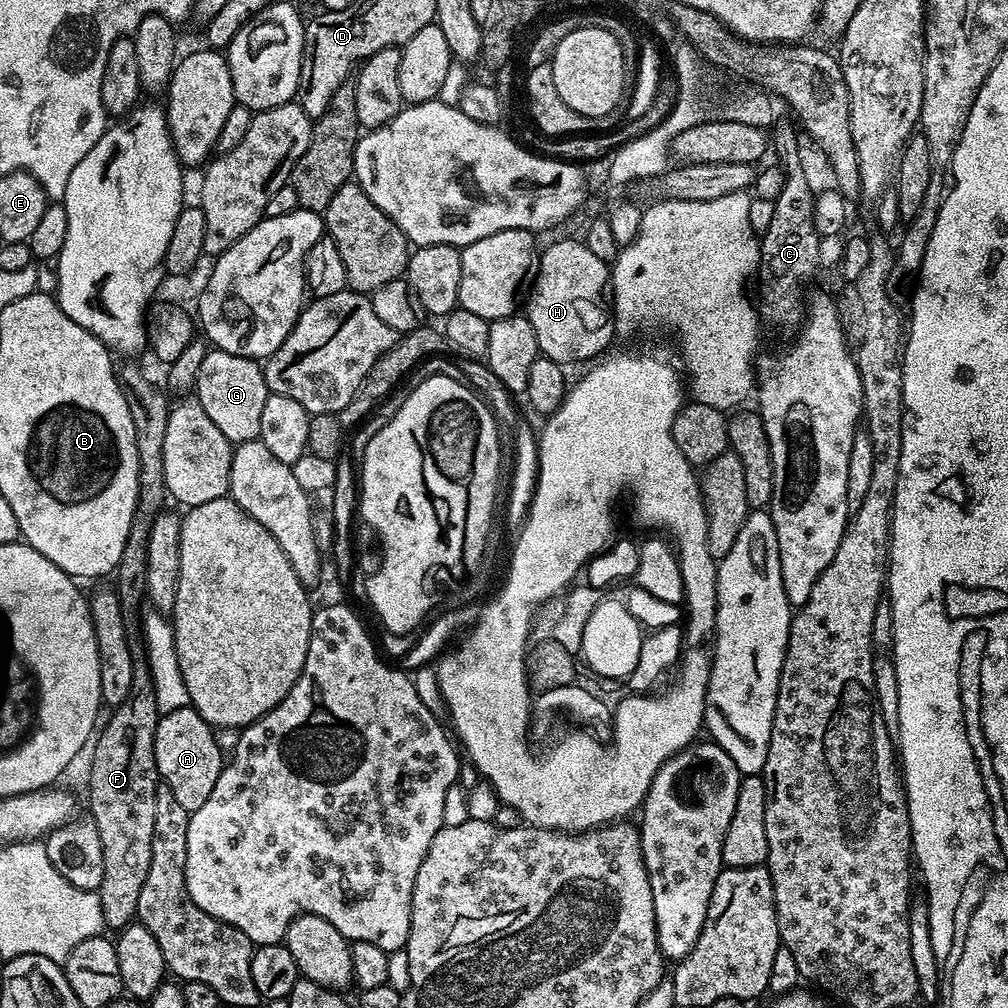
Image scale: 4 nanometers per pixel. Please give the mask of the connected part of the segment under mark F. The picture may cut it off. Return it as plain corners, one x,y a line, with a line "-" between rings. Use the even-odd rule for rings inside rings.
134,659
132,696
108,720
104,729
95,737
96,749
92,752
92,769
88,772
88,800
92,803
91,819
98,826
98,838
102,838
102,886
100,901
104,923
109,929
119,930
137,919
138,898
142,894
142,882
150,870
150,854
154,842
154,802
156,801
156,763
154,762
154,734
162,713
156,709
156,695
148,662

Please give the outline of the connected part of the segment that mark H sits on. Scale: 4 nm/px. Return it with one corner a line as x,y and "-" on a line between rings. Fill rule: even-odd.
559,238
549,249
539,253
531,284
532,293
528,296
526,315
530,326
534,326
534,338
538,338
540,355
558,362
561,366
580,364
583,360
595,361
605,351
603,348
612,340
614,316
610,311
609,297
606,295
610,288
609,265
589,250
583,239

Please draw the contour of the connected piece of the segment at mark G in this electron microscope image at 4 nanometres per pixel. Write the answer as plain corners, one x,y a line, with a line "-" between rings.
212,348
198,366
198,378
194,385
194,399
206,410
210,422
226,434
233,445
260,439
262,409
270,395
264,370
259,360
251,360
238,354
230,354
221,348

